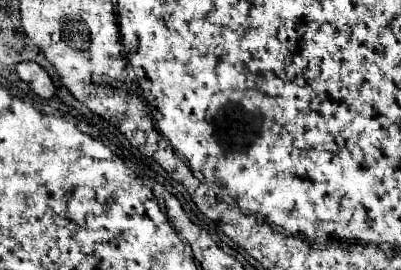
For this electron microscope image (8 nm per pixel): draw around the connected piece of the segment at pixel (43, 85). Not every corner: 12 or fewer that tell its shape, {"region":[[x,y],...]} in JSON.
{"region":[[36,62],[16,66],[24,80],[40,98],[56,96],[50,74]]}

